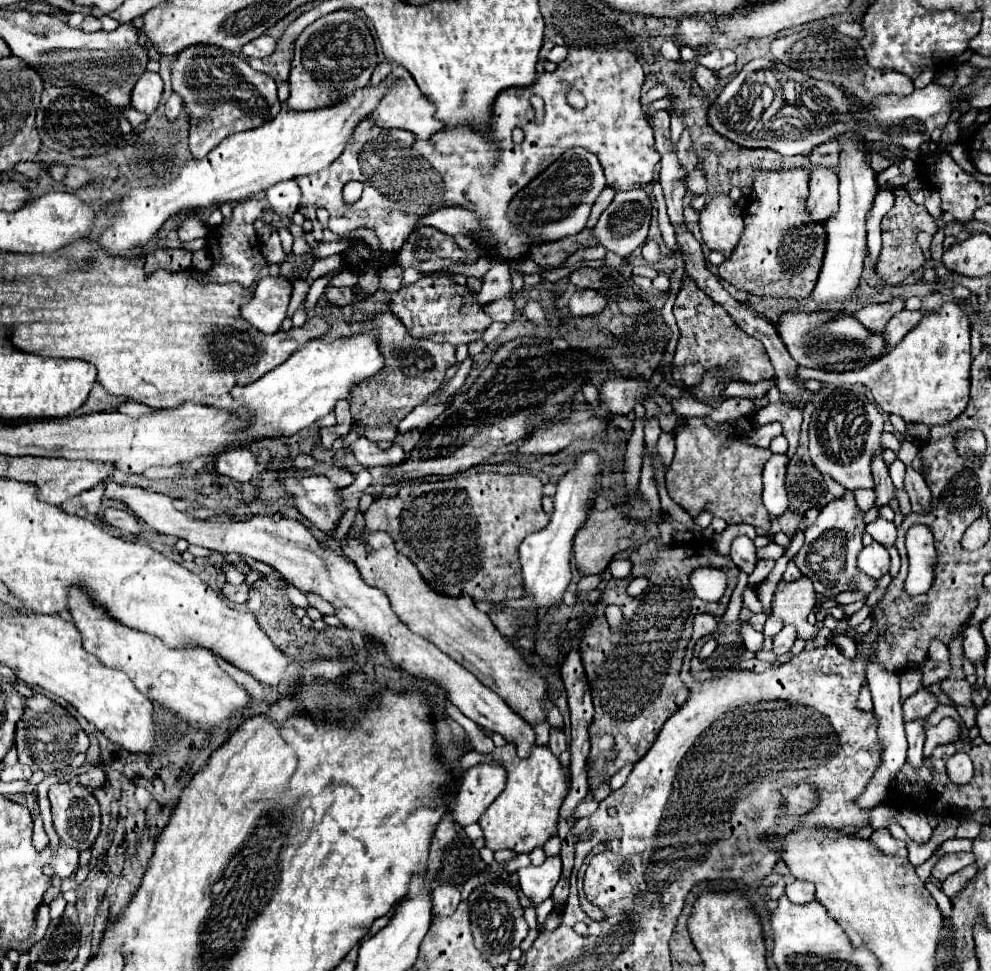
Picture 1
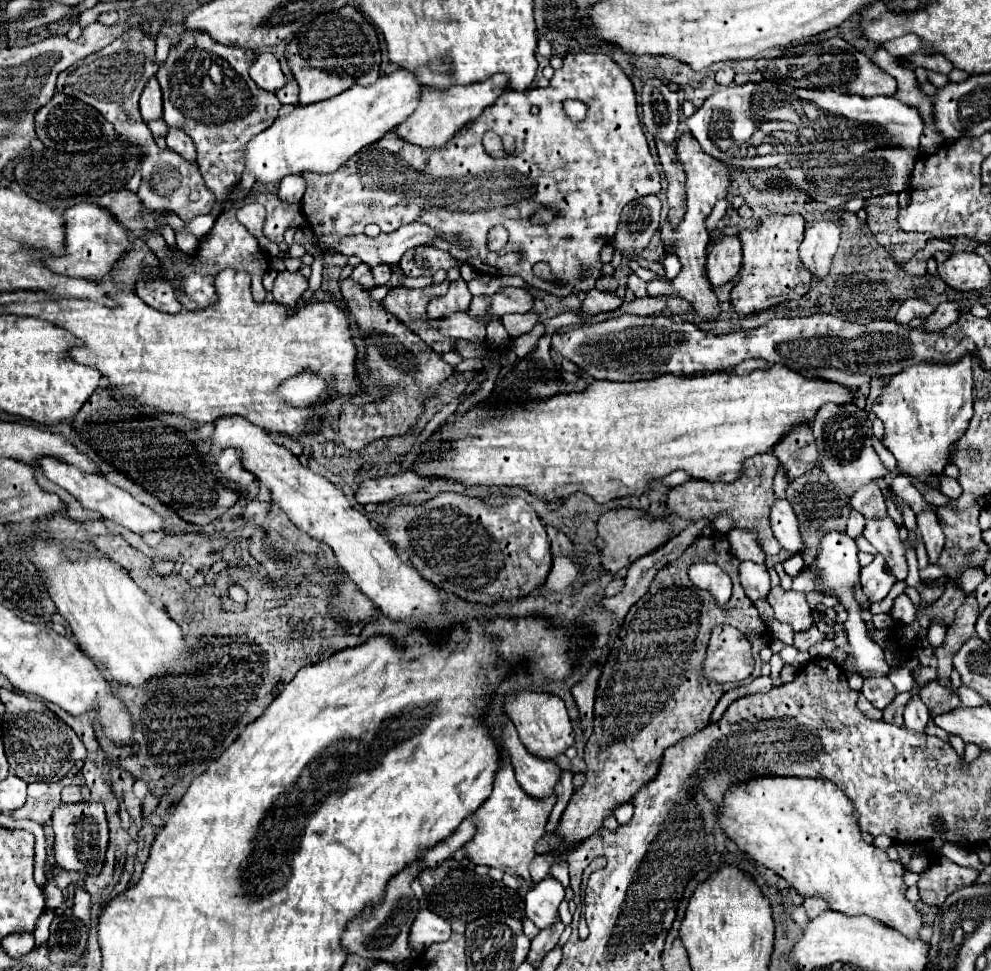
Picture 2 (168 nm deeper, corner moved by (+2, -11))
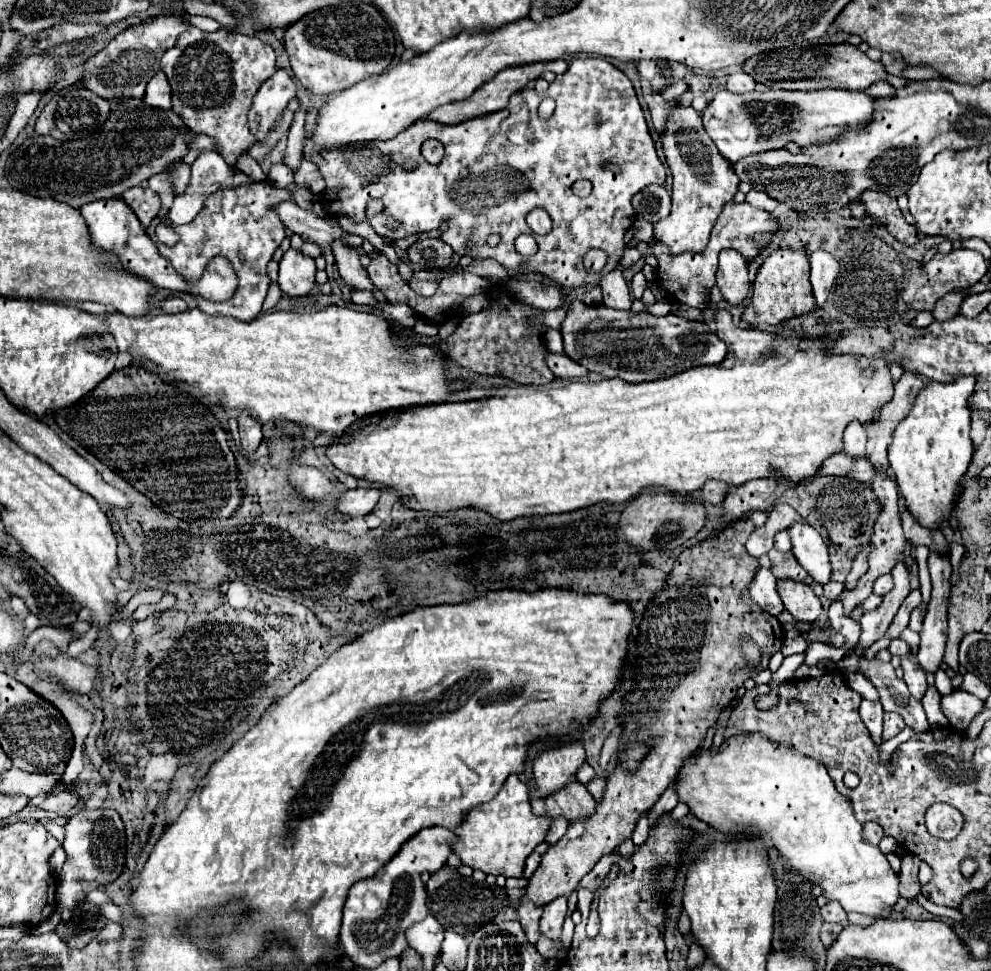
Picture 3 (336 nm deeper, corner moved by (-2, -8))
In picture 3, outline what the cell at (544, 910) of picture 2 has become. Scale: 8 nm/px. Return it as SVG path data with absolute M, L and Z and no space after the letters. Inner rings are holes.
M557 897L543 907L543 917L539 921L539 931L549 937L557 939L561 933L561 925L567 913L567 897Z

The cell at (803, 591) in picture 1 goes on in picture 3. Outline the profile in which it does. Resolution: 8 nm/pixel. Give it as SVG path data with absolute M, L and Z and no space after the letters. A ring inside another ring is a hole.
M785 579L785 581L777 583L777 591L779 591L779 597L781 597L785 609L797 621L813 623L821 617L821 611L823 611L821 601L807 583Z

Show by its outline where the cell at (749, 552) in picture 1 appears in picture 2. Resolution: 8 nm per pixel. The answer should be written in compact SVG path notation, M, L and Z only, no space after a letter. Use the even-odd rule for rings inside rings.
M741 562L739 576L741 576L741 586L749 600L757 602L769 594L771 584L765 566L757 566L755 562Z

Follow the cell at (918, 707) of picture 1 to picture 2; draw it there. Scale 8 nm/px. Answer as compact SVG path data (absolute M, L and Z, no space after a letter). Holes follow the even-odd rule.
M931 680L925 684L925 688L921 690L921 698L927 704L927 708L931 710L933 716L937 714L945 714L949 710L955 710L961 706L961 698L955 690L945 688L939 684L939 680Z

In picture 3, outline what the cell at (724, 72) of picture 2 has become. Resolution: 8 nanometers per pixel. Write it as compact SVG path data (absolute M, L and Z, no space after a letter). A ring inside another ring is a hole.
M737 71L737 73L731 73L727 75L727 89L731 93L745 93L745 91L753 91L755 89L755 81L743 73L743 71Z

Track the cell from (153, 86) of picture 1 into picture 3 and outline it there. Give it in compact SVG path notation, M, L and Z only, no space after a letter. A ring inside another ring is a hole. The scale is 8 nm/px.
M163 71L155 73L155 77L147 83L147 91L143 101L149 107L161 107L161 109L171 109L171 87L167 83L167 77Z

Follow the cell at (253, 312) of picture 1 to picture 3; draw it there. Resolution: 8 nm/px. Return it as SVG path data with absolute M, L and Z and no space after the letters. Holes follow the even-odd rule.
M289 249L279 263L279 287L287 295L309 295L315 287L315 261Z

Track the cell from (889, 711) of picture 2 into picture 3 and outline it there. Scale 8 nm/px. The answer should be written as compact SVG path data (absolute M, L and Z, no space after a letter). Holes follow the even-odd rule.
M885 713L883 717L883 741L895 737L905 727L905 721L899 713Z

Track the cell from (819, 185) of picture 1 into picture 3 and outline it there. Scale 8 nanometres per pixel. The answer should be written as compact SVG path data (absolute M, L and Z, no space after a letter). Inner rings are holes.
M817 249L809 255L809 263L811 263L811 285L813 285L813 295L817 305L823 305L829 289L835 281L835 277L839 275L839 263L837 259L823 249Z

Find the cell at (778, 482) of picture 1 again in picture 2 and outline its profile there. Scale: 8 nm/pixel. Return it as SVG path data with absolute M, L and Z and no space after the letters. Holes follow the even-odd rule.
M775 500L769 520L771 520L771 530L783 550L791 554L803 554L807 550L799 532L797 516L787 500Z

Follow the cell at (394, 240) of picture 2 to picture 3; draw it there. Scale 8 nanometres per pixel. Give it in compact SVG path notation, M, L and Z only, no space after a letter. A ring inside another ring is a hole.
M285 201L285 203L277 205L277 213L279 213L279 217L281 217L281 221L283 221L283 225L287 229L301 235L303 239L309 239L309 241L317 243L319 247L341 241L341 243L345 243L349 247L359 249L363 245L363 241L365 241L363 237L347 233L343 227L331 225L327 219L317 217L311 209L309 211L299 209L295 205L295 201Z

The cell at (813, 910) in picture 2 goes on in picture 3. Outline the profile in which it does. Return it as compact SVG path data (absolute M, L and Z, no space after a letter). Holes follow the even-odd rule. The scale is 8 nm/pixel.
M829 901L827 905L823 905L823 907L821 907L821 915L823 915L823 919L825 919L825 921L841 923L843 927L847 927L847 925L849 925L849 921L847 921L847 913L839 907L839 903L837 903L837 901Z

